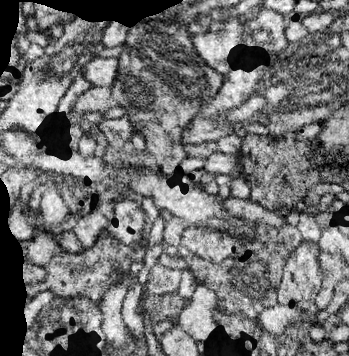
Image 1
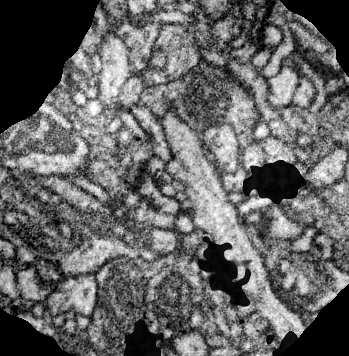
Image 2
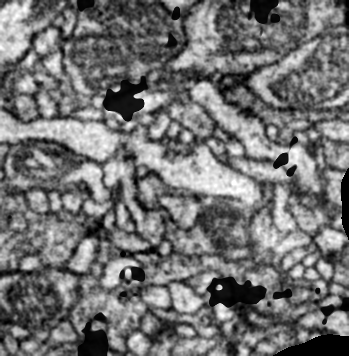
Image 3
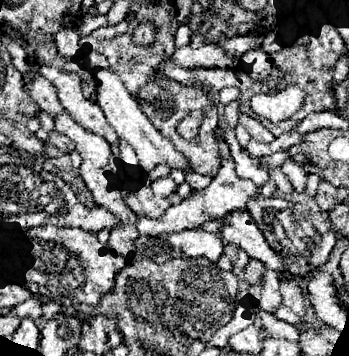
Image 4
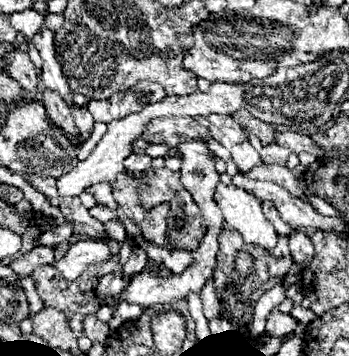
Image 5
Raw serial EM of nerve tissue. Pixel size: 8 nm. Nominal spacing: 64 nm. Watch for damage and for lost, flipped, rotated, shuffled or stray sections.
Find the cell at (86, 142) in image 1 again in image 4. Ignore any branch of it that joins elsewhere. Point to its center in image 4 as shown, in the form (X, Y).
(270, 296)

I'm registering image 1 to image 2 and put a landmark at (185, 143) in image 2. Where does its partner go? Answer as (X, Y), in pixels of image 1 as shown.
(232, 225)

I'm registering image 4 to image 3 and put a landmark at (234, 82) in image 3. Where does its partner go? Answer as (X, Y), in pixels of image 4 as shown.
(93, 221)

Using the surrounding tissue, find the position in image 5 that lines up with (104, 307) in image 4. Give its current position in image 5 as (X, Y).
(174, 23)

